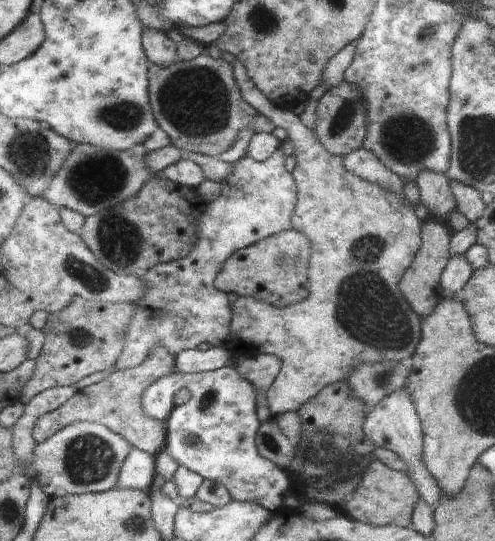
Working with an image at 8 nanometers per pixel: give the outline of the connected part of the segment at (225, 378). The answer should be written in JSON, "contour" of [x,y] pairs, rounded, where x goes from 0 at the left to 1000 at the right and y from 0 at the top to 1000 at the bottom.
{"contour":[[[477,660],[448,680],[406,689],[366,689],[364,686],[337,691],[335,699],[356,699],[360,710],[372,710],[372,719],[384,725],[384,739],[352,752],[335,776],[333,828],[345,845],[360,852],[362,861],[380,865],[408,884],[448,893],[463,909],[465,921],[487,930],[517,930],[543,945],[570,937],[574,919],[582,913],[582,878],[564,861],[537,850],[523,835],[515,806],[523,793],[517,765],[517,728],[509,710],[489,699],[475,682]]]}

